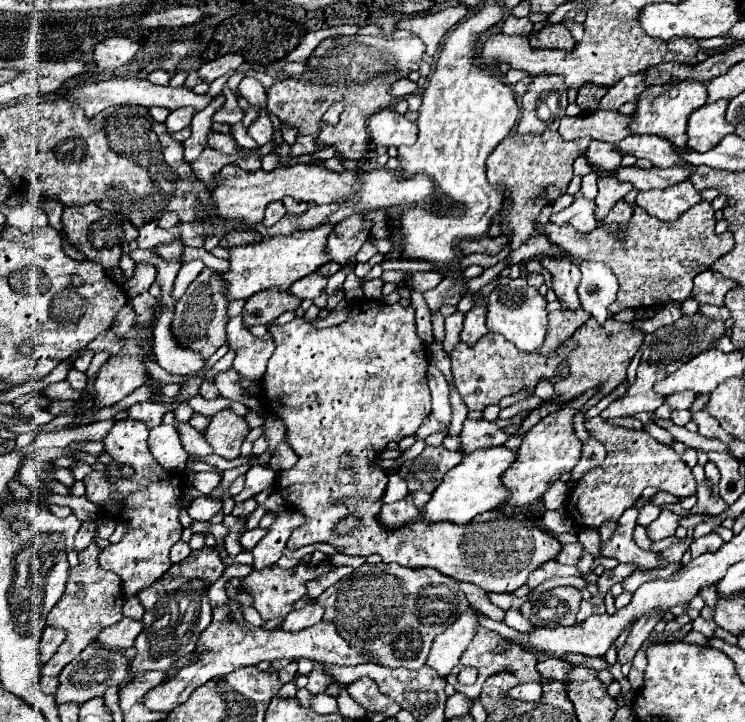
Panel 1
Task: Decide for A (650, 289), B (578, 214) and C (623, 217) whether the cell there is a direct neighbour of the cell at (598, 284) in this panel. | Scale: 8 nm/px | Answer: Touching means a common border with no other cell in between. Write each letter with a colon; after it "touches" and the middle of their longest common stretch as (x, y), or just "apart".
A: touches (612, 273)
B: apart
C: apart

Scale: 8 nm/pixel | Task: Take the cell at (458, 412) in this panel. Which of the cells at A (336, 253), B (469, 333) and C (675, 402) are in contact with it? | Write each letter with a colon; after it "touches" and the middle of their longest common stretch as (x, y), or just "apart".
A: apart
B: apart
C: apart

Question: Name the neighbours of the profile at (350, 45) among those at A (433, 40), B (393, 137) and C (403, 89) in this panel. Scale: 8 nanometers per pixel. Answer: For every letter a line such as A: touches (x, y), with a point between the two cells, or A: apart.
A: touches (421, 40)
B: touches (368, 120)
C: touches (392, 84)

